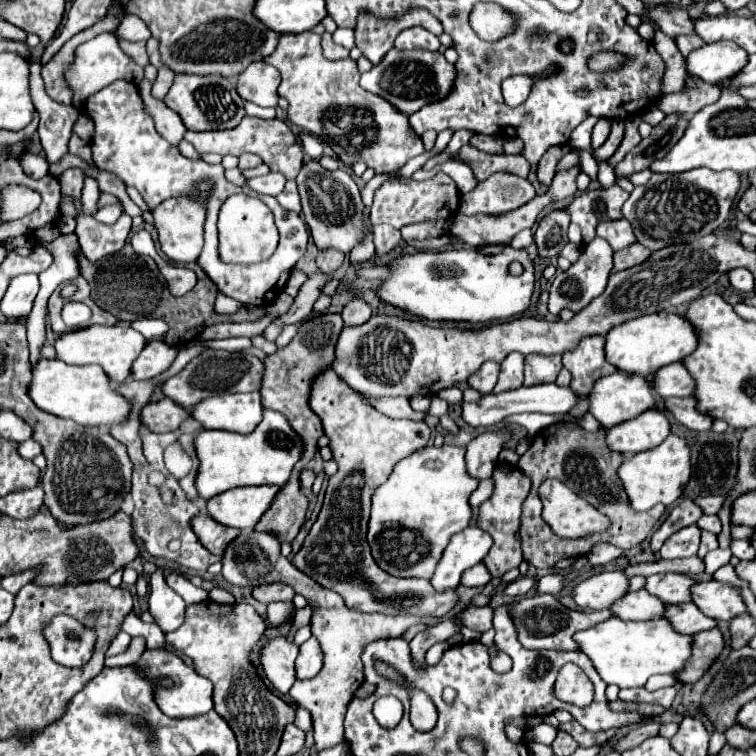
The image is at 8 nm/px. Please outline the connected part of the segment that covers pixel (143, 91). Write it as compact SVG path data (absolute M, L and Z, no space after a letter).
M142 79L138 83L140 87L140 95L142 95L142 101L144 101L144 111L154 119L156 123L156 131L174 147L178 147L178 143L184 139L184 133L186 133L186 127L184 123L180 121L180 117L168 109L160 99L156 99L150 89L152 89L152 83L148 79Z

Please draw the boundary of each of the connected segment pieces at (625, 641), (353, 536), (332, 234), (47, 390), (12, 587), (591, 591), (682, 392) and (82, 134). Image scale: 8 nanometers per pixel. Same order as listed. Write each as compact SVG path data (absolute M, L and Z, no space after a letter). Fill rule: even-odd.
M610 617L596 627L578 631L574 635L580 651L588 655L598 675L608 685L618 687L644 687L650 675L656 673L676 673L684 667L684 661L690 657L692 637L680 635L672 631L666 619L654 621L622 621L618 617Z
M326 369L312 379L308 403L310 403L310 409L320 417L324 433L330 439L330 449L332 449L334 459L338 461L338 471L336 471L336 475L330 477L322 511L320 511L316 523L312 525L302 549L294 555L292 563L302 573L306 573L316 583L320 583L322 587L328 587L328 589L340 593L346 607L362 611L362 613L384 613L384 615L446 615L446 613L450 613L458 605L456 589L450 589L450 591L446 589L446 591L438 593L426 579L402 579L402 577L388 575L372 559L370 547L366 541L372 491L388 479L388 475L392 473L394 465L400 459L412 455L414 451L418 451L426 445L426 441L430 439L428 425L424 421L392 419L392 417L382 415L360 393L356 393L352 387L348 387L332 369Z
M312 159L312 161L304 161L296 177L296 183L298 183L300 201L302 201L304 221L308 223L312 239L318 249L336 247L338 251L348 253L356 243L362 241L364 231L366 231L362 223L364 203L360 201L358 185L354 183L350 173L342 169L328 171L316 159Z
M38 359L36 365L30 365L32 371L32 381L28 385L28 395L34 401L34 405L50 415L62 417L62 419L72 419L78 425L112 425L122 419L126 419L130 405L124 401L116 391L110 379L104 375L102 367L96 365L68 365L58 359Z
M36 569L24 571L24 573L20 573L20 575L4 577L4 579L2 579L2 589L6 589L6 591L10 591L10 593L16 595L16 591L20 591L20 587L24 587L26 583L32 581L32 575L36 575Z
M604 571L580 581L572 589L572 601L580 609L608 609L620 595L626 593L628 579L622 571Z
M670 363L656 371L654 389L660 397L690 397L692 395L692 377L684 371L682 363Z
M80 115L78 121L74 123L74 129L76 129L76 135L78 135L82 141L92 139L92 123L88 123L88 119L84 119L82 115Z

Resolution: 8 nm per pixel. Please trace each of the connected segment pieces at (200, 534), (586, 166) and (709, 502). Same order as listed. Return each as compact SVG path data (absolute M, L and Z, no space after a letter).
M198 513L192 519L192 531L196 533L196 537L200 539L200 543L212 553L212 555L222 555L226 545L240 533L238 529L228 529L228 527L220 527L220 523L208 519L208 515Z
M574 149L574 151L578 151L580 155L580 169L586 173L586 175L590 175L590 179L596 180L598 173L598 163L594 161L594 157L588 153L588 151L584 151L584 149Z
M698 497L694 499L696 505L700 505L700 509L704 511L704 515L712 515L712 513L718 513L718 509L722 507L724 503L724 497Z

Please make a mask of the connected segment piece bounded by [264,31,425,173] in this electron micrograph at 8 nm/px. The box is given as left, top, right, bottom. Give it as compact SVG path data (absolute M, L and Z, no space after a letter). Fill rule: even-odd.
M312 31L280 35L276 51L264 61L282 73L278 95L290 103L288 119L328 143L346 165L364 161L376 173L386 173L400 169L408 159L425 152L422 139L408 123L408 115L400 113L380 95L368 93L358 85L360 71L354 59L324 59L320 35Z

